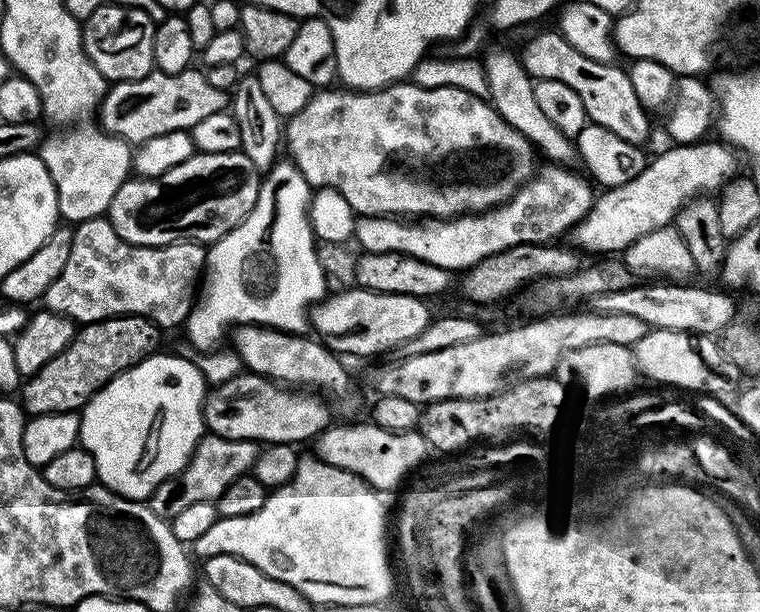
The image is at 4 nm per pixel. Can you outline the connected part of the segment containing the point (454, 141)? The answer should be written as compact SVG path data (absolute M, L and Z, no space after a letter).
M397 82L389 84L386 88L375 90L332 91L317 91L310 98L310 102L306 102L306 106L302 106L302 110L298 110L298 114L290 117L286 124L286 146L288 142L288 152L292 155L289 156L291 163L295 164L296 169L306 178L309 186L313 189L333 188L336 192L340 192L342 198L346 198L346 202L350 202L353 213L359 214L361 217L451 218L461 214L483 212L509 200L520 185L532 179L537 171L536 158L538 159L538 156L534 151L533 143L504 121L487 99L475 97L474 94L470 94L464 89L424 88L415 82Z

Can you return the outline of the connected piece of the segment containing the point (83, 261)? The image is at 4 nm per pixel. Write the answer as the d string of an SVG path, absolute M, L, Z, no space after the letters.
M107 218L84 220L75 225L70 246L70 258L62 266L62 274L43 294L47 311L58 316L67 316L81 325L93 324L95 320L106 320L109 316L146 316L153 324L167 330L175 324L183 325L192 313L198 296L198 285L206 268L205 245L195 242L177 242L164 248L147 248L123 240Z

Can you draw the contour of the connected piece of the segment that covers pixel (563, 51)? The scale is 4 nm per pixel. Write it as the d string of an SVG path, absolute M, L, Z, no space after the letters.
M552 30L552 40L548 40L548 48L544 48L540 56L536 56L536 68L532 68L528 75L537 81L557 80L570 86L570 90L574 90L574 94L582 98L582 106L591 123L618 134L618 138L626 138L626 142L643 145L648 136L649 113L638 102L638 94L632 92L627 71L623 67L620 69L615 66L612 62L604 63L586 58L586 54L579 52L559 31Z

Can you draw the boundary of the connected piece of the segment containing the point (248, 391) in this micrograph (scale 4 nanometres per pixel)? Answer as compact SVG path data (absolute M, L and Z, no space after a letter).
M241 374L230 378L224 384L215 385L204 398L204 423L207 431L216 436L230 440L251 440L265 445L289 444L299 445L299 440L311 441L329 427L329 405L319 395L308 390L293 390L291 387L267 380L264 376Z

